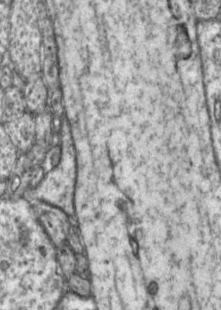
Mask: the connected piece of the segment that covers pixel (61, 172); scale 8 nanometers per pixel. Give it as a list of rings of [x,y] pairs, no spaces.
[[[62,117],[61,160],[35,188],[29,187],[25,197],[32,202],[46,202],[63,210],[74,223],[74,193],[77,178],[76,150],[67,117]]]

